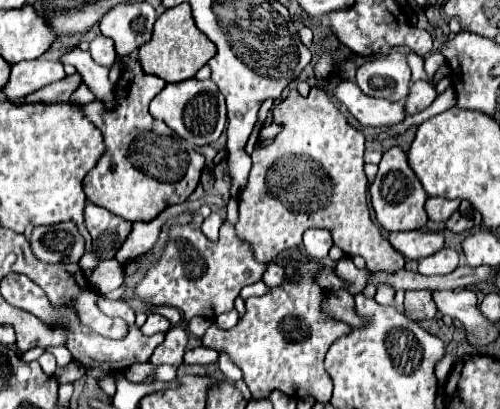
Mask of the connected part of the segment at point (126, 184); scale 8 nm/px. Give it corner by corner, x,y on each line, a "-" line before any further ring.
133,53
127,57
127,67
115,85
115,93
119,93
119,109
115,109
115,113
99,113
99,105
95,105
95,101
85,105
87,117
95,121
105,139
103,157
83,179
85,195
91,203
131,223
151,221
165,207
183,203
195,191
205,167
203,155
195,153
193,147
179,139
177,133
171,133
163,121
149,115
149,103
163,87
163,79
143,75

